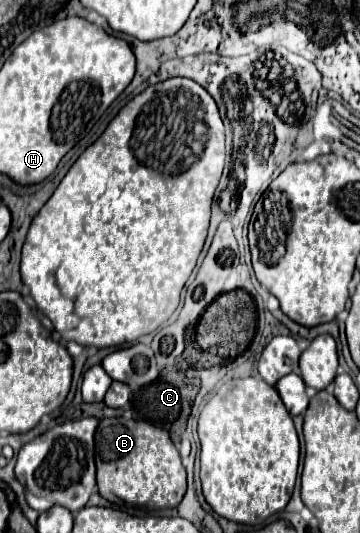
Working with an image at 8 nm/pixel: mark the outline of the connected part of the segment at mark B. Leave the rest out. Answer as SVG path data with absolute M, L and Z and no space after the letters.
M100 419L96 429L96 481L100 495L110 503L132 503L154 509L176 507L186 491L186 471L168 431L146 421Z

